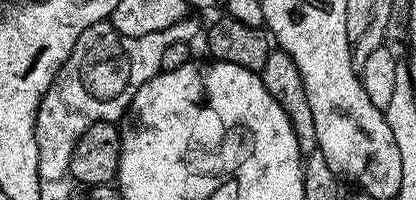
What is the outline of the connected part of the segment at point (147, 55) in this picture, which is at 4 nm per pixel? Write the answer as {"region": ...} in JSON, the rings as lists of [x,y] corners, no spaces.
{"region":[[[187,16],[163,31],[151,32],[140,38],[126,38],[112,28],[107,28],[107,31],[103,31],[103,28],[92,28],[80,36],[75,47],[69,52],[65,64],[57,72],[53,84],[45,92],[35,117],[39,176],[44,183],[59,182],[63,177],[65,179],[68,177],[73,148],[77,148],[77,140],[81,140],[85,128],[98,122],[118,123],[126,115],[133,96],[137,96],[141,84],[145,84],[153,75],[160,73],[161,56],[165,48],[169,48],[169,44],[194,43],[199,26],[192,18]]]}

